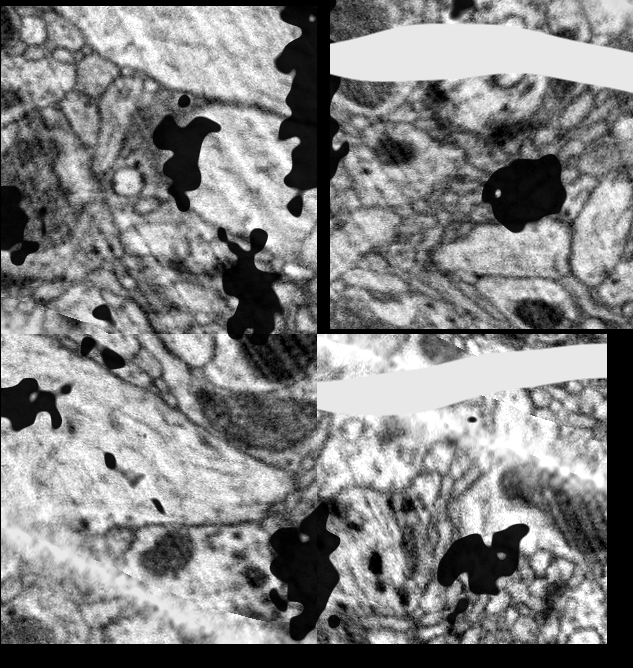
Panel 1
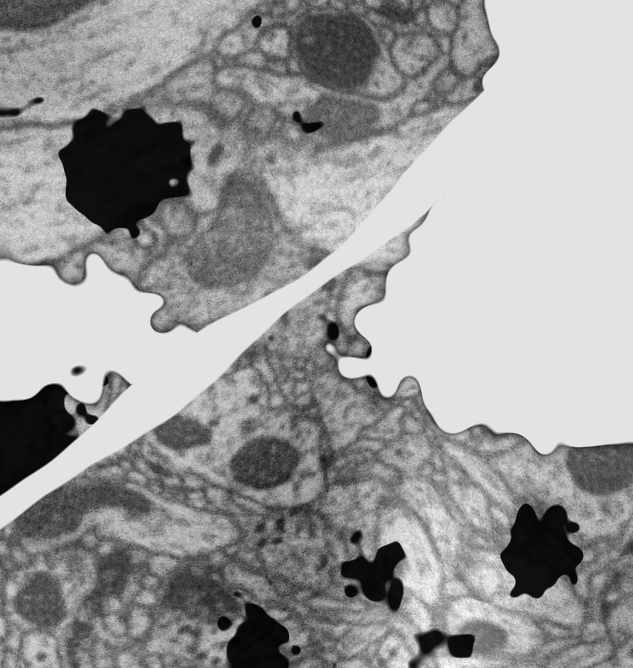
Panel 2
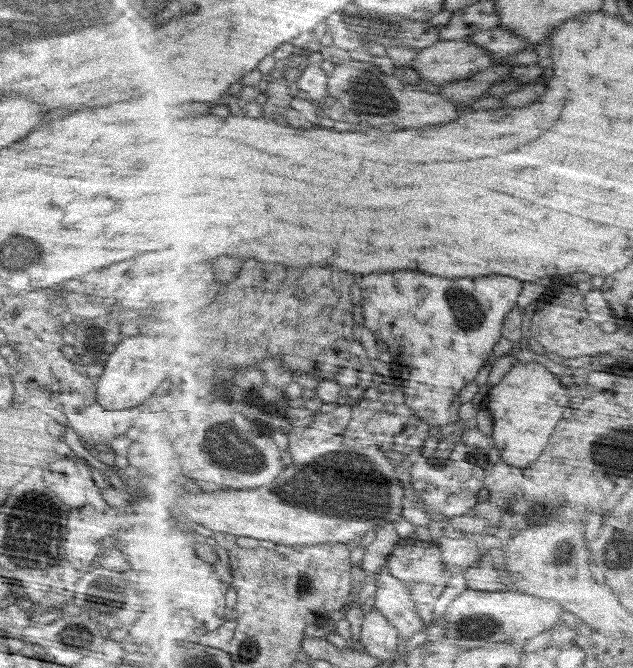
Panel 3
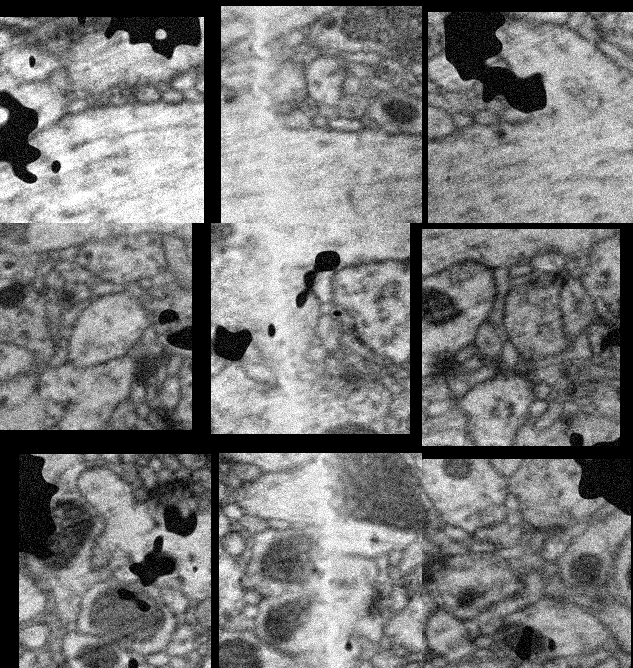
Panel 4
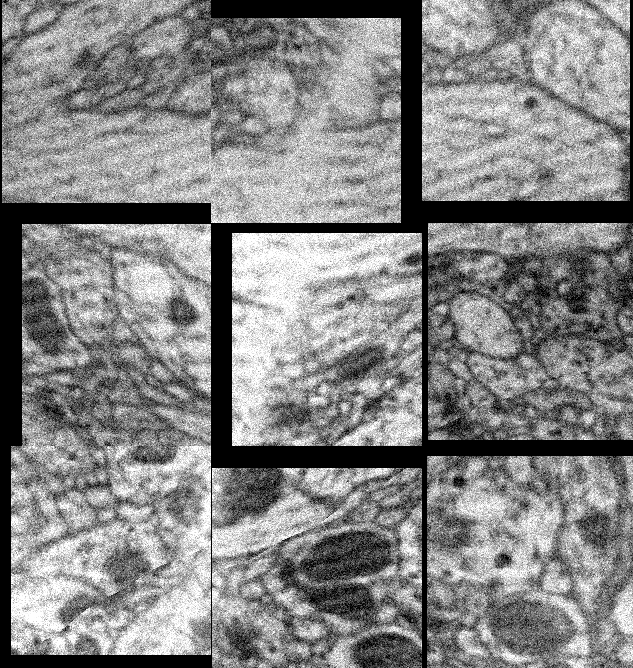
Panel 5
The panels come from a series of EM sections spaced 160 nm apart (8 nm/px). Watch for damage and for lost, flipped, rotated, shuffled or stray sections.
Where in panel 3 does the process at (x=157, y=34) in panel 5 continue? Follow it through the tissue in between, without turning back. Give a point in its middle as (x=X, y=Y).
(x=444, y=62)

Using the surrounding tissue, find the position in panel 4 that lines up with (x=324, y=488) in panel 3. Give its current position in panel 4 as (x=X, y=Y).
(x=349, y=487)

